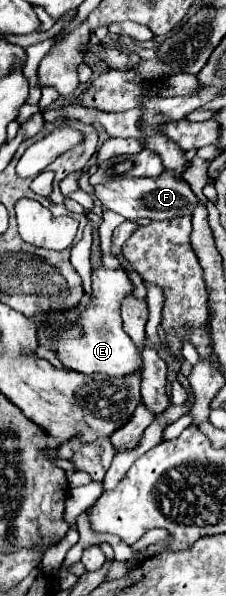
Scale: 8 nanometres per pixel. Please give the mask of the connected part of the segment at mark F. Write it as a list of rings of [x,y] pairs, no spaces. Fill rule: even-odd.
[[[168,168],[156,178],[120,178],[120,180],[110,180],[106,184],[98,184],[96,194],[108,210],[134,220],[140,220],[140,218],[172,220],[172,218],[192,216],[192,210],[198,204],[190,184],[178,178],[176,172]]]

